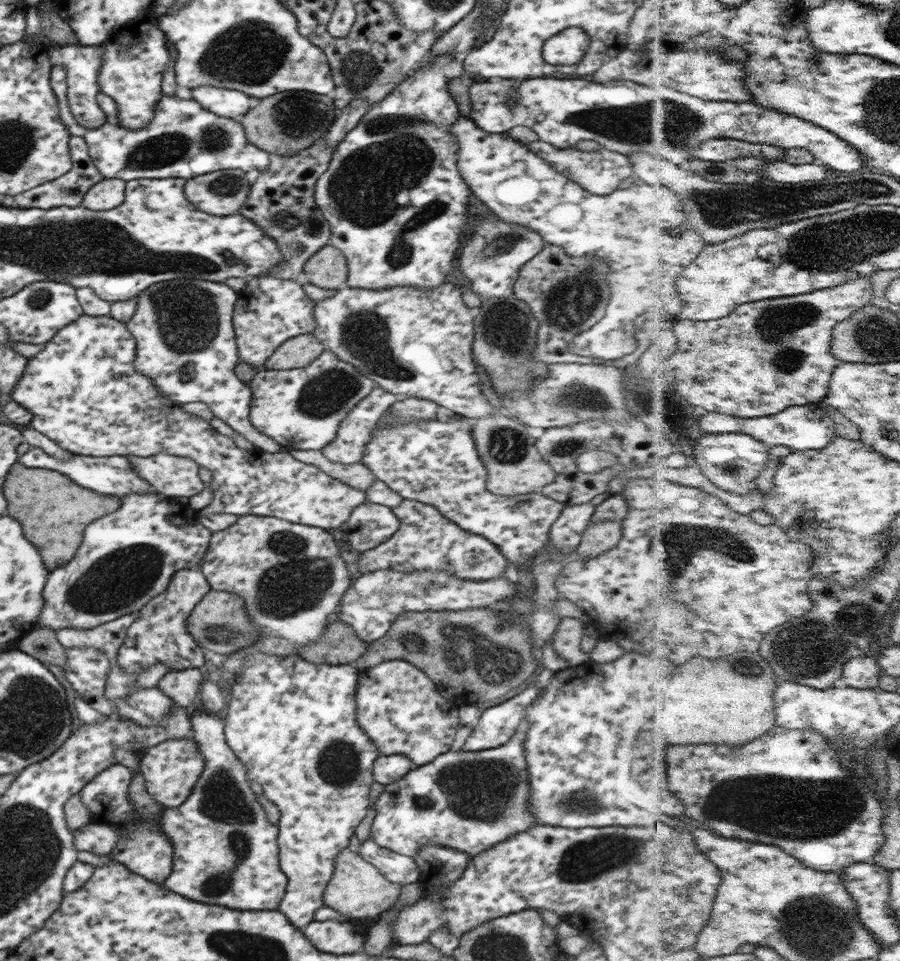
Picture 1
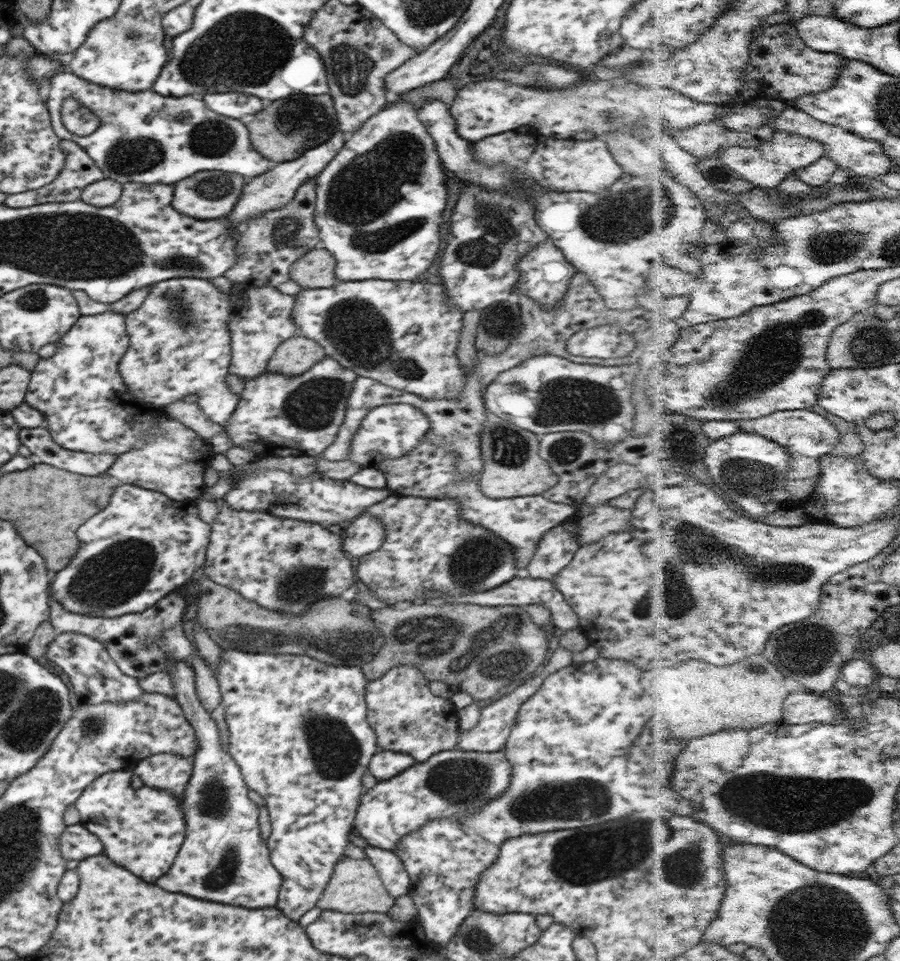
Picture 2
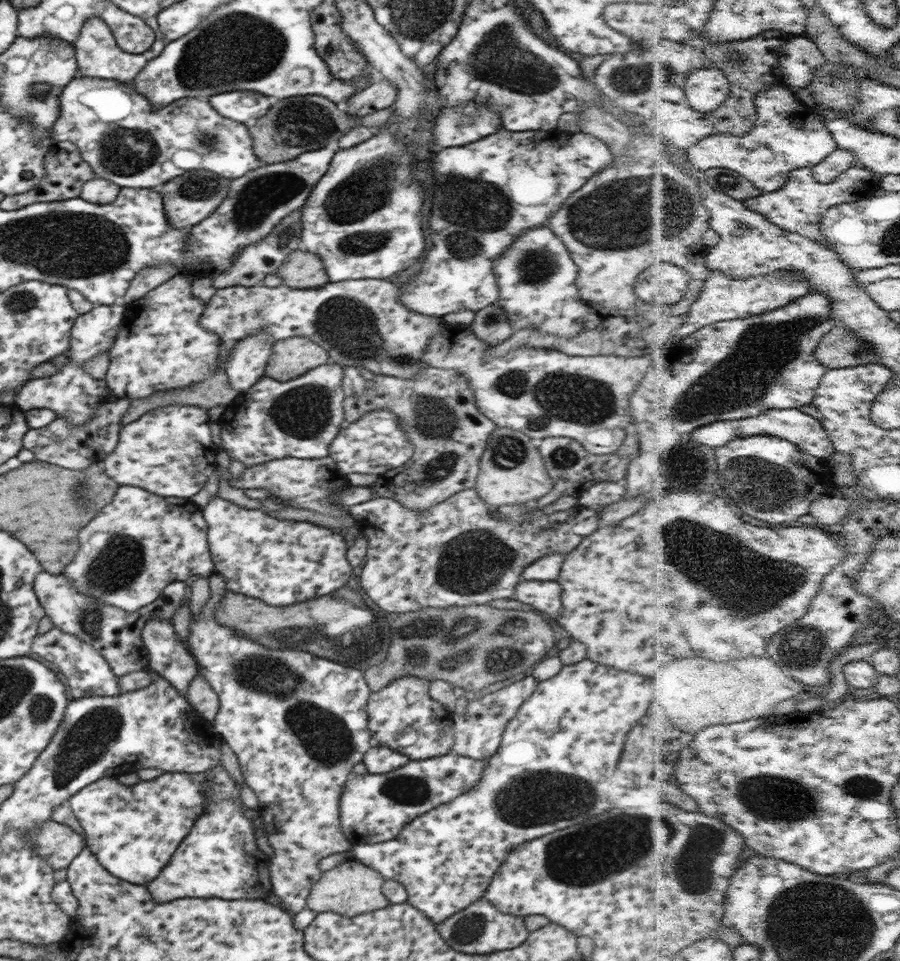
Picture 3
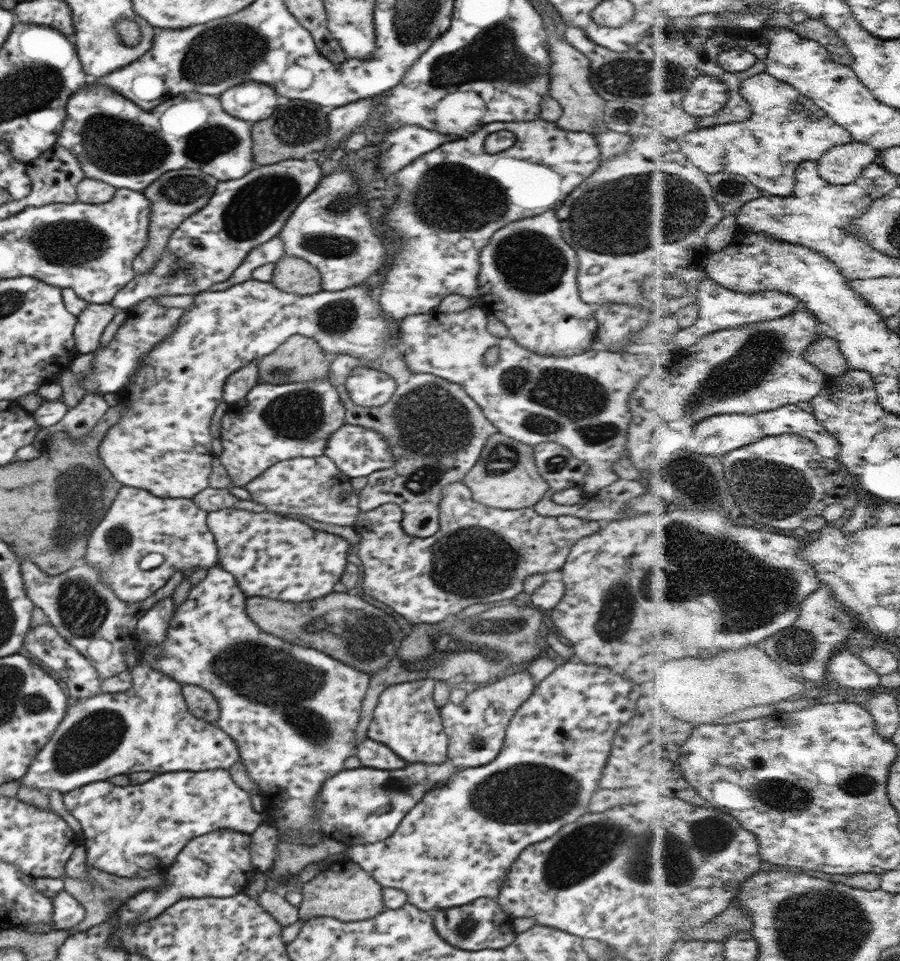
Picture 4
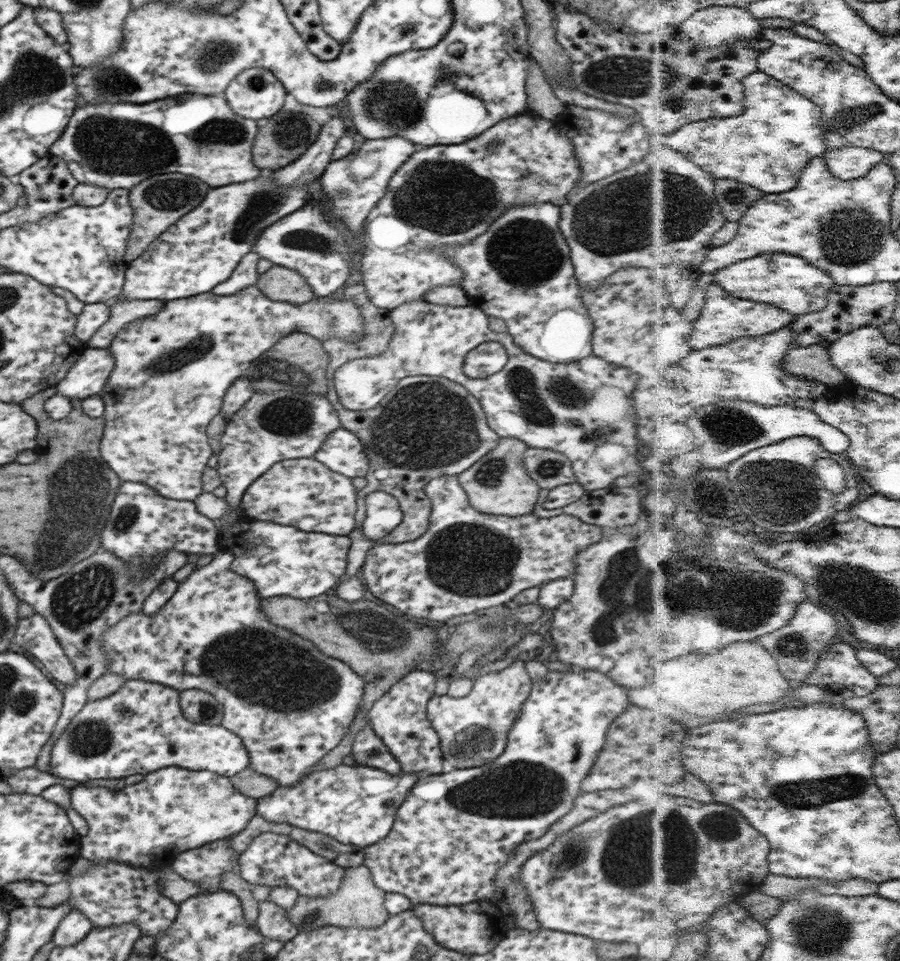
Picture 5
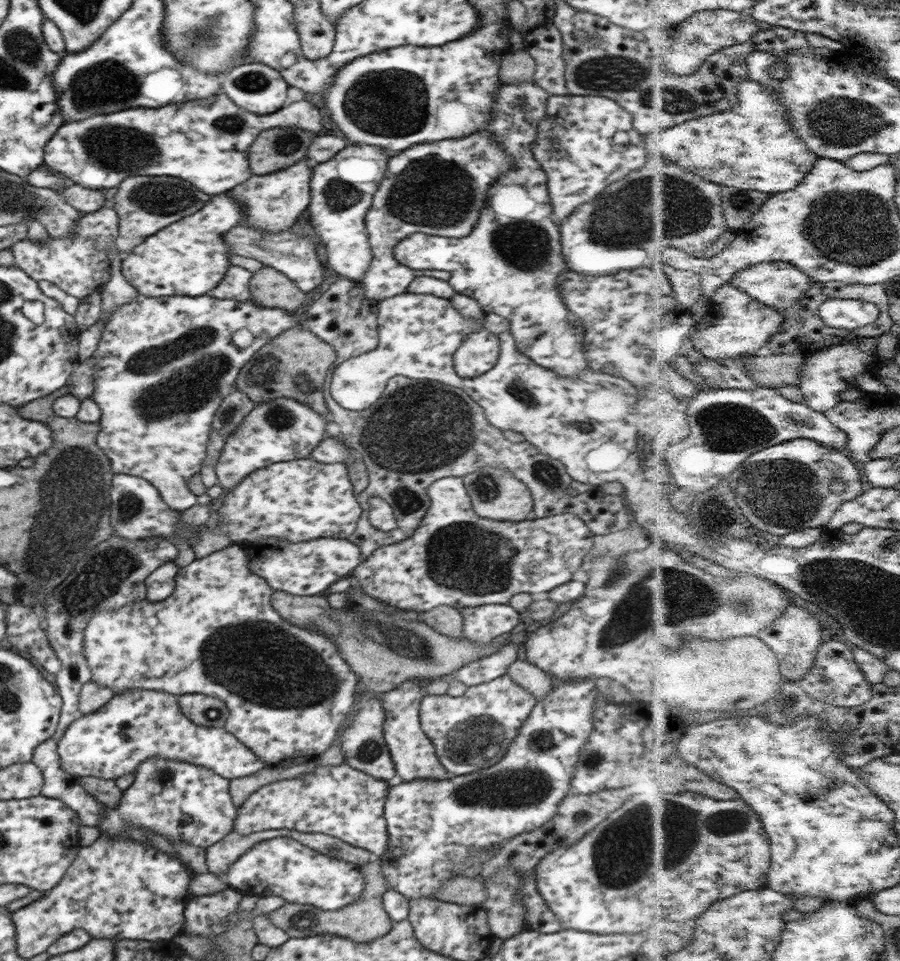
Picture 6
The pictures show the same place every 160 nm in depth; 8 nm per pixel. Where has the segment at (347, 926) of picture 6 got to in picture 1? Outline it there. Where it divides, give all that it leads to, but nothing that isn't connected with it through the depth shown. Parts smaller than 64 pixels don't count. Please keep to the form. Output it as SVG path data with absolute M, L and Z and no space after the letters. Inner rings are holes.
M344 848L336 854L331 878L322 894L322 903L324 906L356 920L365 917L376 918L396 901L401 887L401 885L385 880L379 871L372 864L363 860L357 852Z

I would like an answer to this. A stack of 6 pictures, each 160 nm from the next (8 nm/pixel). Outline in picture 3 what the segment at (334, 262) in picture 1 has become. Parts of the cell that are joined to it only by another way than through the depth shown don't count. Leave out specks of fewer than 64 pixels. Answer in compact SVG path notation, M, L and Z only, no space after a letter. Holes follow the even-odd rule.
M304 249L287 254L276 275L283 285L296 289L319 288L328 282L323 263Z

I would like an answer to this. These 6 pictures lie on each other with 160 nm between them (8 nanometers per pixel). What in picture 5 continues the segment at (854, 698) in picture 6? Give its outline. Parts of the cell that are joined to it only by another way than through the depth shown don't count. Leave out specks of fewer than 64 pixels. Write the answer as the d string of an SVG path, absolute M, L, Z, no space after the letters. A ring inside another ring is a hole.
M836 642L821 656L817 670L806 682L844 697L870 695L881 684L879 678L859 660L857 650L845 642Z

